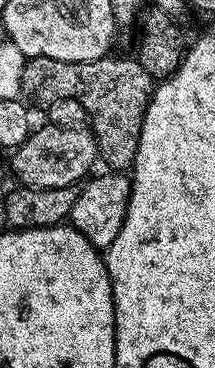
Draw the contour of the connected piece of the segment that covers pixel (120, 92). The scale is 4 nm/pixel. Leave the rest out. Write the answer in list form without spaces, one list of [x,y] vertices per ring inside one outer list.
[[[48,56],[31,58],[23,68],[22,94],[31,103],[39,102],[42,108],[50,106],[58,98],[75,98],[84,104],[84,112],[88,129],[94,135],[98,145],[98,157],[104,163],[107,162],[109,169],[114,172],[126,172],[133,167],[136,160],[136,152],[140,144],[140,132],[144,124],[146,109],[150,98],[154,94],[156,82],[150,78],[148,72],[141,67],[137,57],[114,58],[107,56],[88,60],[87,62],[65,62],[64,60],[52,60]]]

